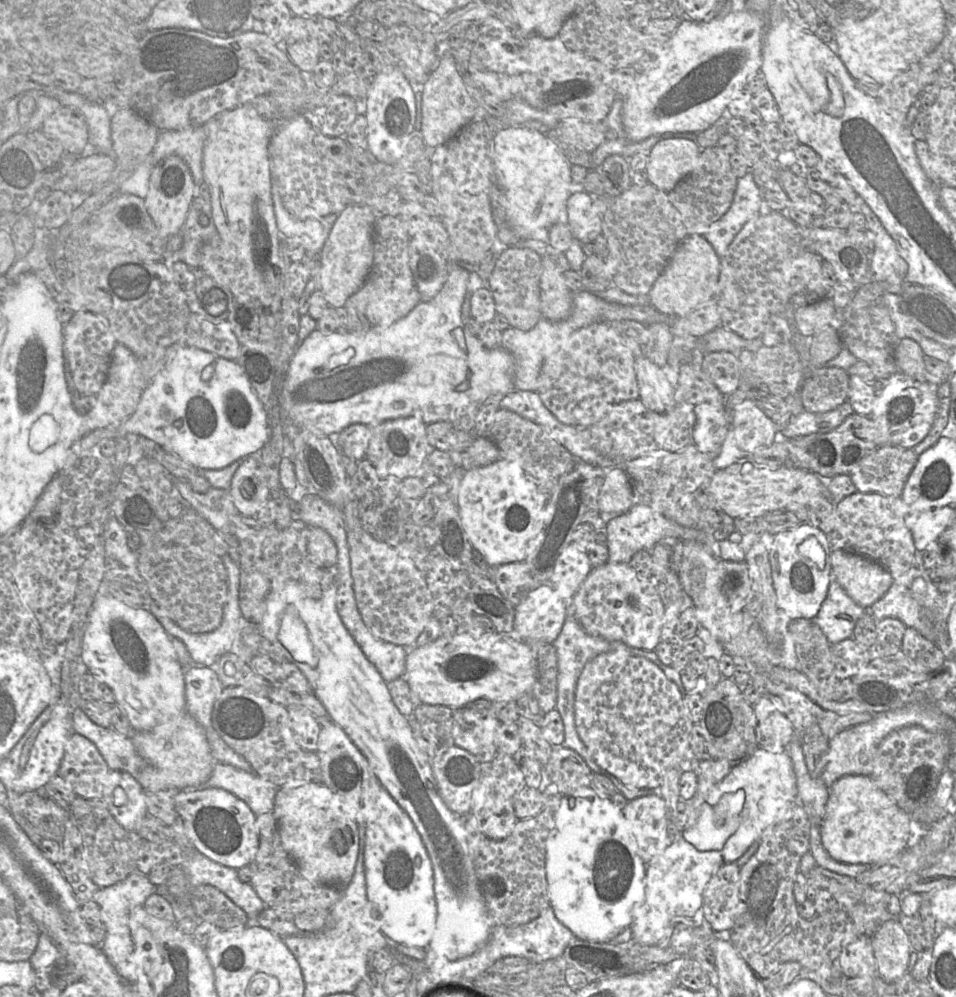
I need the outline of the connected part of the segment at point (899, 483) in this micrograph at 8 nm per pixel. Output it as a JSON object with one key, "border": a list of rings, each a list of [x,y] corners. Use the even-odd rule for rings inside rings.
{"border":[[[882,445],[866,455],[849,476],[858,492],[899,497],[917,459],[912,449]]]}

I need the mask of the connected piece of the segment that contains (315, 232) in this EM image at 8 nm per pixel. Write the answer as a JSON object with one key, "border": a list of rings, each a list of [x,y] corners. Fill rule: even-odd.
{"border":[[[273,178],[271,194],[276,224],[283,237],[282,240],[300,243],[307,253],[320,253],[339,214],[332,213],[327,216],[299,220],[284,207],[279,187]]]}

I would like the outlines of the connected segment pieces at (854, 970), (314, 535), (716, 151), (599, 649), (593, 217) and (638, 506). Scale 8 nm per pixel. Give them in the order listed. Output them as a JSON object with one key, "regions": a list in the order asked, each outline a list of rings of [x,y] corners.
{"regions":[[[[856,937],[842,949],[838,960],[842,972],[848,978],[878,976],[872,937]]],[[[308,528],[307,557],[309,564],[333,569],[337,560],[337,547],[333,538],[322,528]]],[[[718,146],[701,149],[691,171],[668,193],[669,200],[680,213],[688,236],[705,237],[725,215],[732,204],[737,181],[731,167],[730,155]]],[[[569,604],[567,607],[567,616],[562,629],[552,644],[556,650],[558,660],[557,702],[555,709],[559,712],[564,725],[563,746],[568,747],[578,753],[586,762],[588,767],[591,766],[595,771],[601,770],[601,767],[594,761],[591,753],[580,739],[575,726],[575,690],[578,678],[584,666],[597,655],[606,652],[629,652],[636,656],[645,657],[651,660],[659,669],[661,668],[662,670],[663,664],[659,661],[653,650],[647,651],[632,648],[620,641],[606,640],[604,638],[588,634],[573,615],[573,607],[571,604]]],[[[578,191],[567,200],[567,224],[573,237],[580,243],[590,243],[602,234],[602,216],[596,211],[593,196]]],[[[634,502],[627,512],[610,519],[604,531],[604,543],[608,549],[607,562],[610,563],[628,564],[632,556],[641,549],[651,551],[658,542],[681,540],[695,540],[705,543],[706,532],[679,525],[645,504],[638,502]]]]}

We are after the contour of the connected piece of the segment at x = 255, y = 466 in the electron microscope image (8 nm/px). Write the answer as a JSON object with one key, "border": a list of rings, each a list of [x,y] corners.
{"border":[[[252,456],[242,460],[229,488],[233,503],[243,516],[253,517],[269,498],[268,480],[261,464]]]}

